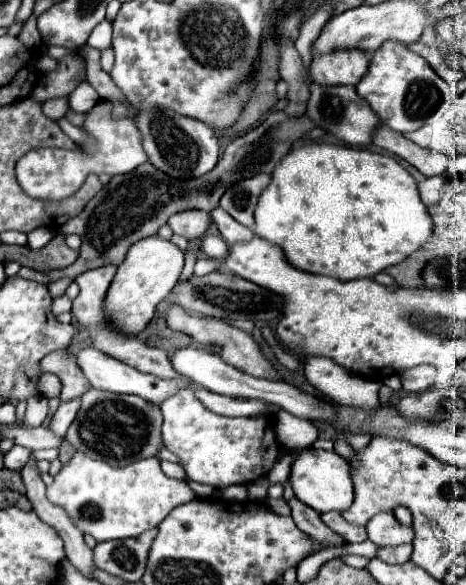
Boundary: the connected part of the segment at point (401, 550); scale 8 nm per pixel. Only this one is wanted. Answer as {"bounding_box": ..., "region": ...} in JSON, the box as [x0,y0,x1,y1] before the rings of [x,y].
{"bounding_box":[377,545,413,565],"region":[[[397,545],[397,547],[379,547],[377,557],[389,565],[401,565],[411,559],[413,545]]]}

